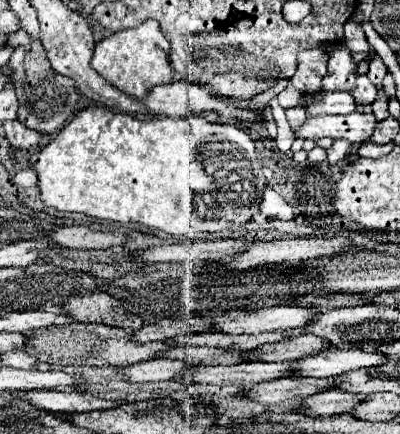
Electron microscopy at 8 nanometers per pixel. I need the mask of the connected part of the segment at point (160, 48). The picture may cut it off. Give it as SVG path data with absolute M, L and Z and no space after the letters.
M148 19L134 29L124 29L102 39L94 47L92 69L98 71L110 85L136 99L144 99L156 85L168 85L174 81L170 65L170 43L162 35L154 19Z

